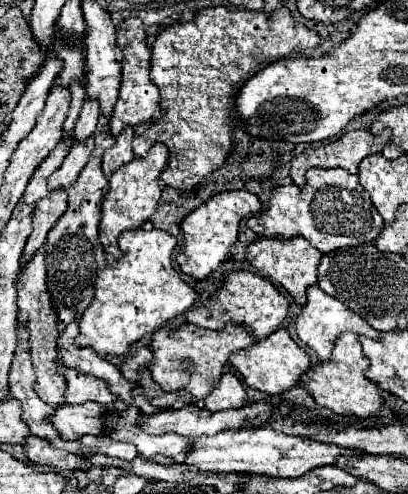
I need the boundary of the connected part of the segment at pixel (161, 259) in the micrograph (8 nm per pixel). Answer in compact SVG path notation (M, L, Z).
M142 228L124 232L120 236L120 250L122 250L122 258L114 266L106 266L104 270L98 272L94 284L94 300L80 318L80 336L76 338L76 344L82 348L92 348L102 356L126 358L138 340L142 340L144 336L152 336L156 330L168 326L176 316L186 314L190 308L194 308L200 302L200 296L192 286L188 286L178 276L174 268L178 240L168 232L142 230Z

